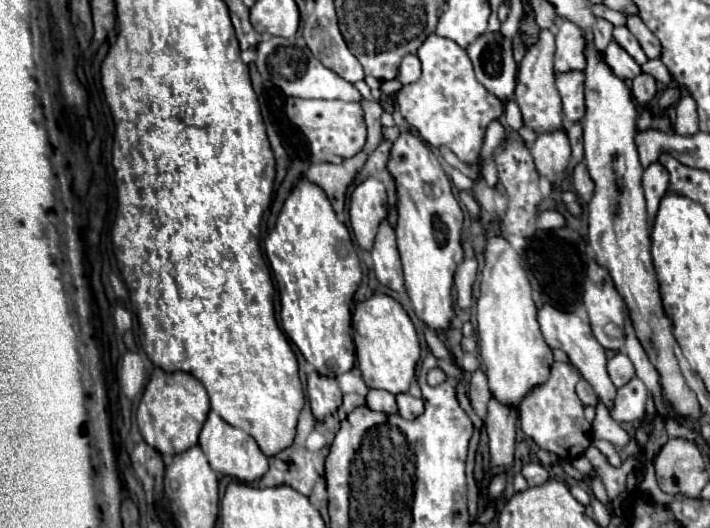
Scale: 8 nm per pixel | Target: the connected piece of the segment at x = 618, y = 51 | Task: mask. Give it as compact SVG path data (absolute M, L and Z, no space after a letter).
M612 41L608 45L604 57L606 57L606 63L612 69L612 73L622 81L630 81L642 73L640 65L616 41Z

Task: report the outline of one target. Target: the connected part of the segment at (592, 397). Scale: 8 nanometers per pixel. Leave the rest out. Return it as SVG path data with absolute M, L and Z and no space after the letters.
M580 379L580 381L578 381L578 385L576 385L576 395L578 395L578 399L582 401L582 405L584 405L584 407L586 407L586 405L596 407L596 405L598 405L596 393L592 391L592 387L590 387L584 379Z

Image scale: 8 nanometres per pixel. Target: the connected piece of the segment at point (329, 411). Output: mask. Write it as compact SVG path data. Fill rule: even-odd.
M310 373L306 391L308 391L312 415L320 423L324 423L330 415L334 415L342 403L342 391L340 391L336 379L322 377L318 373Z

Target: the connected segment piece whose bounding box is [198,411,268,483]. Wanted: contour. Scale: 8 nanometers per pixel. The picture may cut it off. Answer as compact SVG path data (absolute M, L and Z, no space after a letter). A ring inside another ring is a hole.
M216 411L208 413L206 423L200 431L198 443L204 451L204 455L208 457L212 469L220 475L230 475L242 483L252 483L252 481L258 481L268 471L268 457L260 451L258 443L248 433L226 423Z

